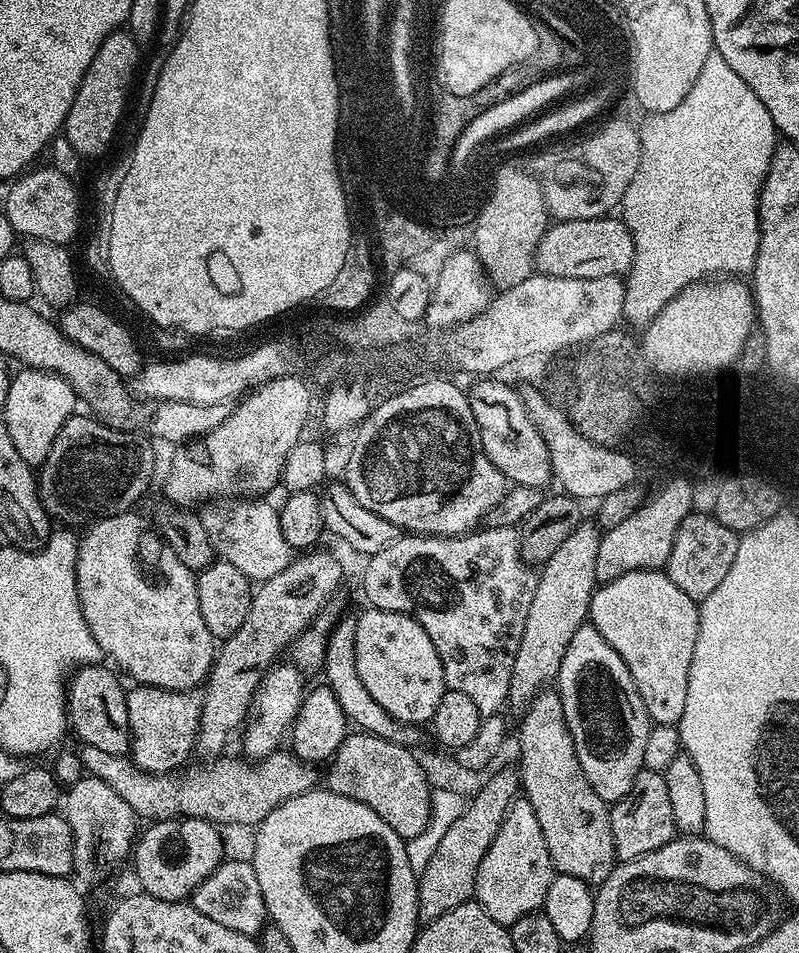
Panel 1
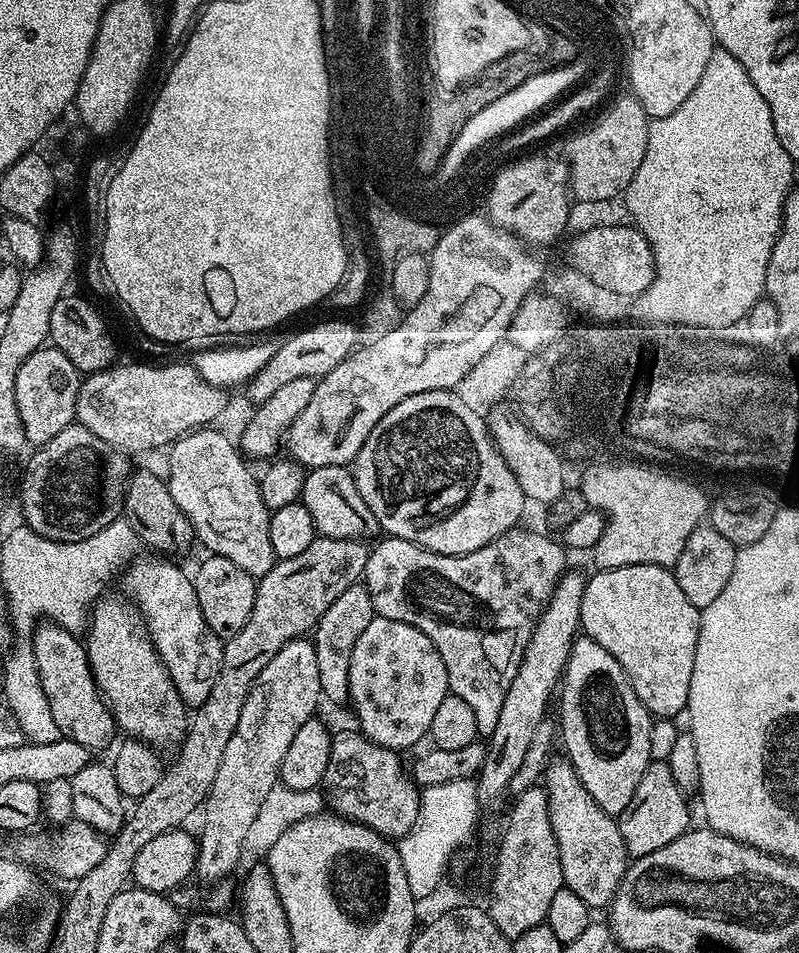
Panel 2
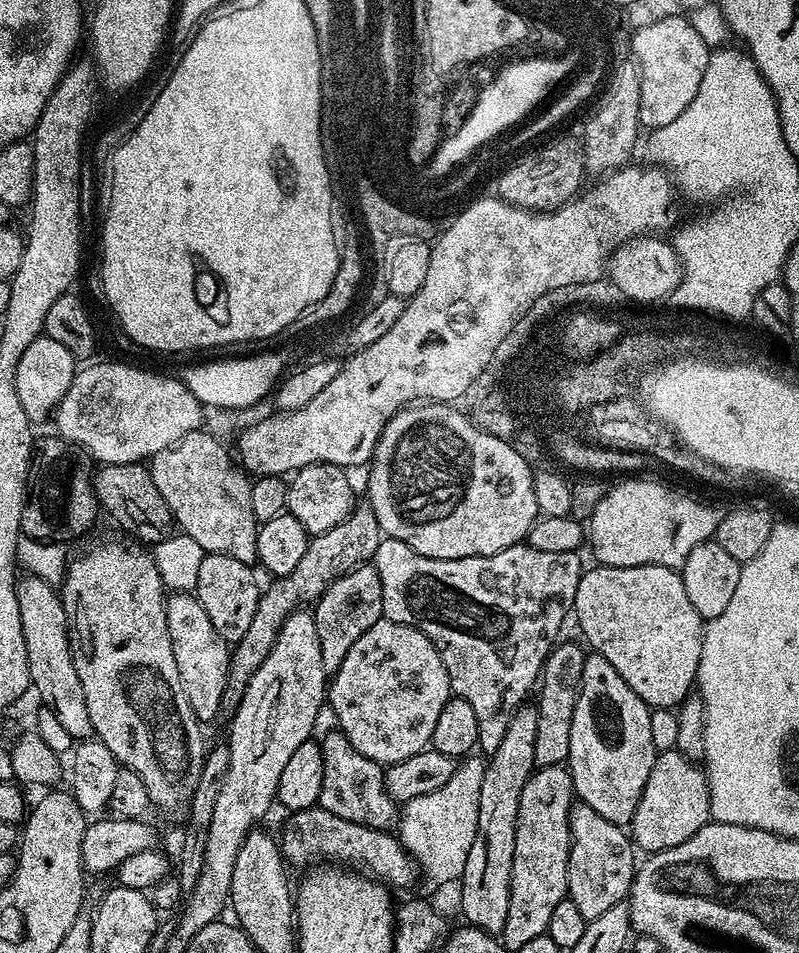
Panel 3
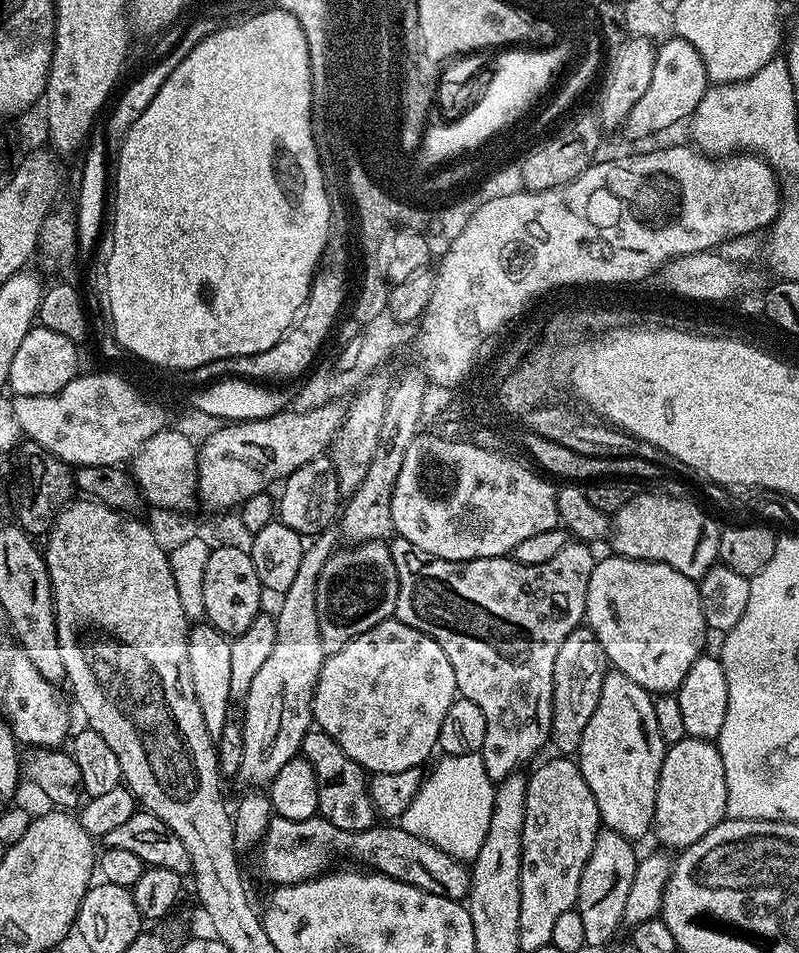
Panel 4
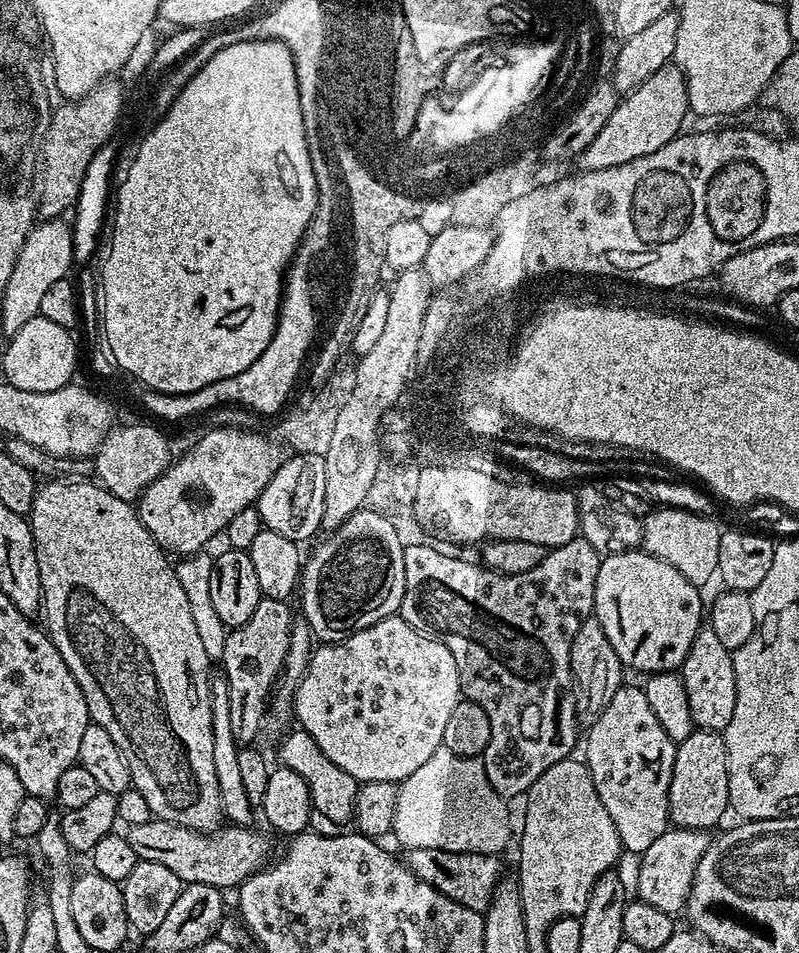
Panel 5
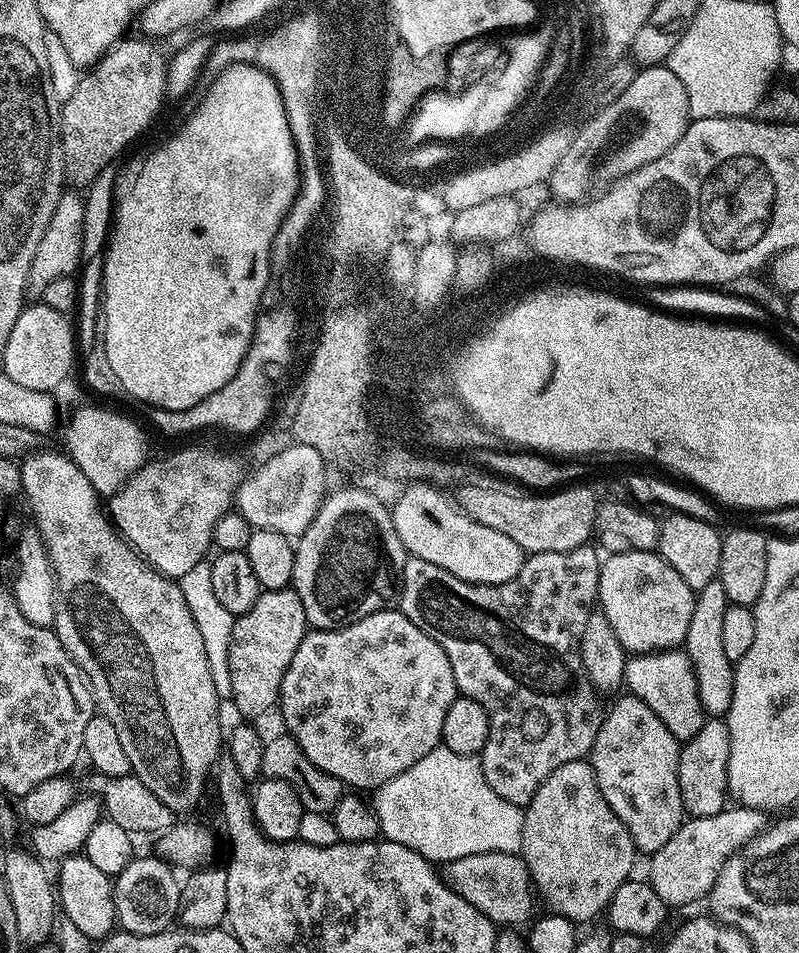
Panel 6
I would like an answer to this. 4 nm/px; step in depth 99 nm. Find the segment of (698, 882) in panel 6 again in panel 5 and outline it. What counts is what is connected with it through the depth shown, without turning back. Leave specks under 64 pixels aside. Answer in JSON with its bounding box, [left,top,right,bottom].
[635,827,710,917]

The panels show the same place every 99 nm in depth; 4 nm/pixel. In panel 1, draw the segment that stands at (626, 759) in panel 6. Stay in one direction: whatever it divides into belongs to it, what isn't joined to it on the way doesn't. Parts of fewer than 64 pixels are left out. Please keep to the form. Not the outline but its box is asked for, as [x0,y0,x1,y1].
[558,622,652,802]

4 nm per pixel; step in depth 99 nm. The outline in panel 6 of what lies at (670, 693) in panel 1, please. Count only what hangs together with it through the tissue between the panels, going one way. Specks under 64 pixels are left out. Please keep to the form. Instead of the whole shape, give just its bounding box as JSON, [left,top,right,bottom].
[598,551,695,653]

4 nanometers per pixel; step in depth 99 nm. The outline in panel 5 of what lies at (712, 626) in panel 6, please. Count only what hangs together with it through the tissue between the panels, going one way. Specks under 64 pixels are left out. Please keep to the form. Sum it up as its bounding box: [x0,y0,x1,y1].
[682,626,736,733]

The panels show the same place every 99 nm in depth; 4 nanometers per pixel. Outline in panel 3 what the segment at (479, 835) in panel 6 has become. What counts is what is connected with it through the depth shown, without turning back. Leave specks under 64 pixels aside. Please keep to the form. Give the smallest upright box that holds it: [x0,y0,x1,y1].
[398,758,485,884]

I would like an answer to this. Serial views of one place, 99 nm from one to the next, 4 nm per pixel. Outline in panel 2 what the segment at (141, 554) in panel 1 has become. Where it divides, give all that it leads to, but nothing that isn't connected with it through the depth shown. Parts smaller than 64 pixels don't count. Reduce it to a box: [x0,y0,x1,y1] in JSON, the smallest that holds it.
[123,554,225,710]

